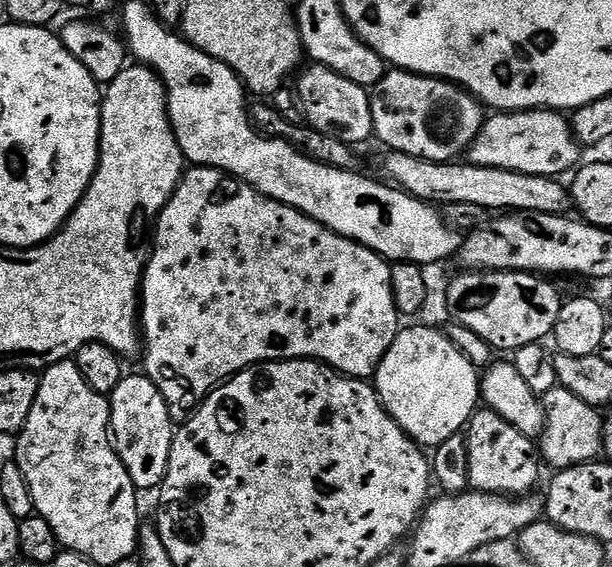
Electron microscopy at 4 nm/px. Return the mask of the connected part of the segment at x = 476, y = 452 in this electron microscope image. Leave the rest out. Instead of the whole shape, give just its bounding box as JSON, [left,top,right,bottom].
[465,409,541,497]

